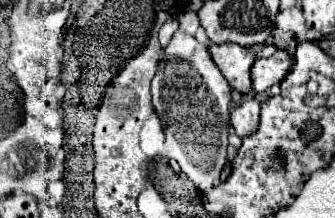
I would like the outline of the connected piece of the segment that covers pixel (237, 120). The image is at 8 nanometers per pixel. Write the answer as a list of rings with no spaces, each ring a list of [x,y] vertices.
[[[247,98],[231,112],[231,126],[235,128],[235,134],[239,138],[255,132],[259,122],[259,110],[261,110],[261,102],[257,98]]]

